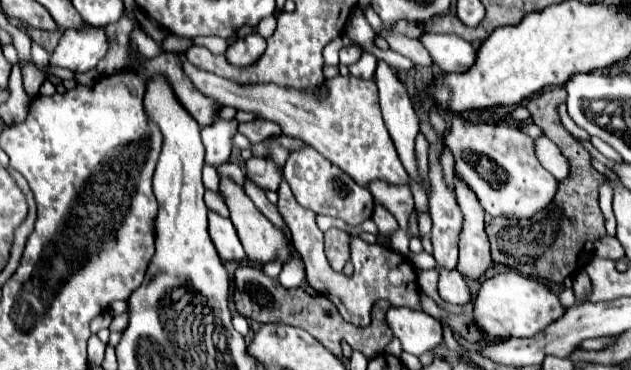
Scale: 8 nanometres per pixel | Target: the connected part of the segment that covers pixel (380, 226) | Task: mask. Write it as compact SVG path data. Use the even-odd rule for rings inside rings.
M375 203L375 211L373 211L373 221L377 225L377 231L379 231L379 239L389 239L393 231L399 229L397 221L393 219L393 215L389 215L389 211L385 211L381 207L381 203Z

